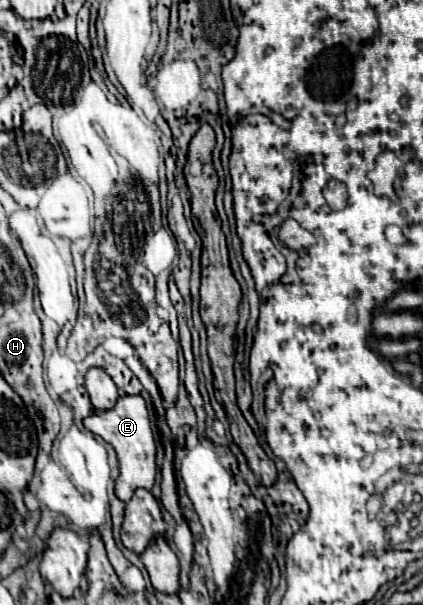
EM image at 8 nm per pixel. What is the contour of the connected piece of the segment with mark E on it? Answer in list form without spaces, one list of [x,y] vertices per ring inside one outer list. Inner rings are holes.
[[[121,396],[113,410],[105,412],[93,412],[83,420],[85,428],[93,434],[99,434],[103,440],[107,440],[119,458],[119,478],[115,482],[115,494],[123,502],[129,502],[133,498],[133,492],[137,488],[151,490],[155,484],[157,464],[155,464],[155,440],[151,434],[149,414],[145,400],[139,396]]]

